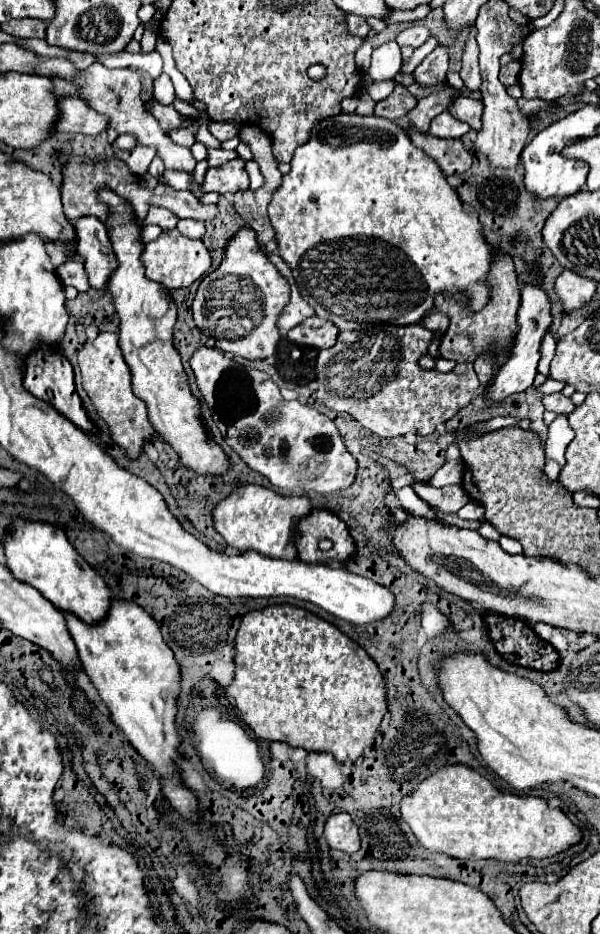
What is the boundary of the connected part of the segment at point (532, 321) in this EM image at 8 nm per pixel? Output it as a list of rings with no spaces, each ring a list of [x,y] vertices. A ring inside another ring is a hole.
[[[533,284],[521,286],[521,306],[519,306],[517,322],[519,322],[519,332],[517,332],[515,344],[511,348],[511,358],[501,366],[501,370],[495,372],[491,384],[487,386],[487,398],[491,402],[501,402],[507,396],[511,396],[515,392],[523,392],[533,384],[537,364],[539,364],[539,358],[541,358],[539,348],[541,348],[541,342],[543,342],[543,336],[547,334],[547,330],[553,322],[551,300],[545,294],[545,290],[541,290],[541,286],[533,286]]]

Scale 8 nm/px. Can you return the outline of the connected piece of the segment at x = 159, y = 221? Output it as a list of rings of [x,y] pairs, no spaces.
[[[151,206],[149,208],[149,214],[145,218],[145,224],[157,224],[163,230],[175,228],[177,222],[179,222],[179,218],[171,210],[165,210],[165,208],[159,208],[159,206]]]

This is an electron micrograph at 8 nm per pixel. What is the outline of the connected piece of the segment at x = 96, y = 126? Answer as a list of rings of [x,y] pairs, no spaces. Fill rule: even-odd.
[[[61,98],[61,118],[55,126],[57,132],[79,132],[87,136],[101,134],[107,130],[109,118],[91,110],[79,98]]]

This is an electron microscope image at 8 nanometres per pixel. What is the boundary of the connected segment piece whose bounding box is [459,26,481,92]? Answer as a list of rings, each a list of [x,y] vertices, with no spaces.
[[[469,26],[469,40],[467,40],[467,48],[463,54],[463,70],[459,72],[461,80],[465,82],[465,88],[469,92],[475,92],[481,88],[481,74],[479,74],[479,46],[475,42],[475,26]]]

